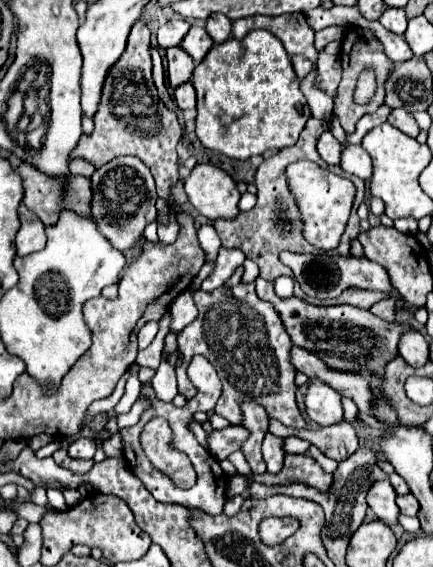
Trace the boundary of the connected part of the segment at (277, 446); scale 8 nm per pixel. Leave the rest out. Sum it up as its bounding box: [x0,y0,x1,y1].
[262,433,284,473]

